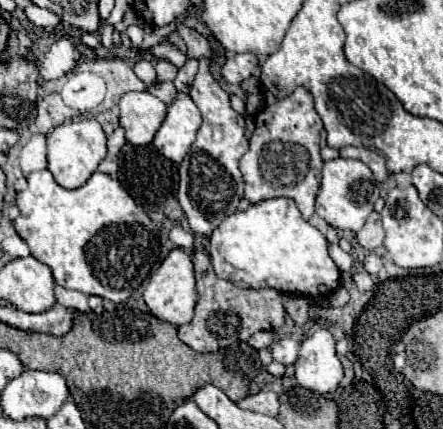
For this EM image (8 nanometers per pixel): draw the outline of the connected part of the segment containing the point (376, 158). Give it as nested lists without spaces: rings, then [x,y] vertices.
[[[355,146],[341,148],[339,152],[341,152],[341,158],[357,158],[357,160],[365,162],[371,168],[377,182],[385,182],[389,178],[389,172],[385,168],[385,158],[379,152],[367,150],[367,148],[355,148]]]

